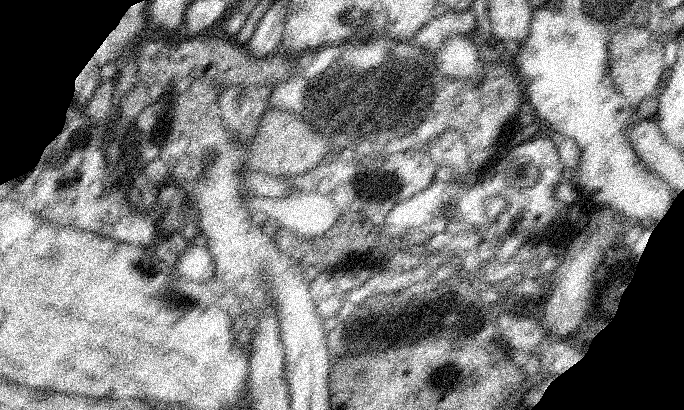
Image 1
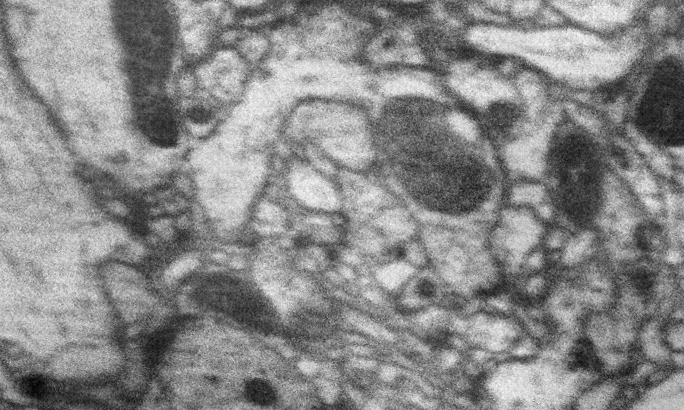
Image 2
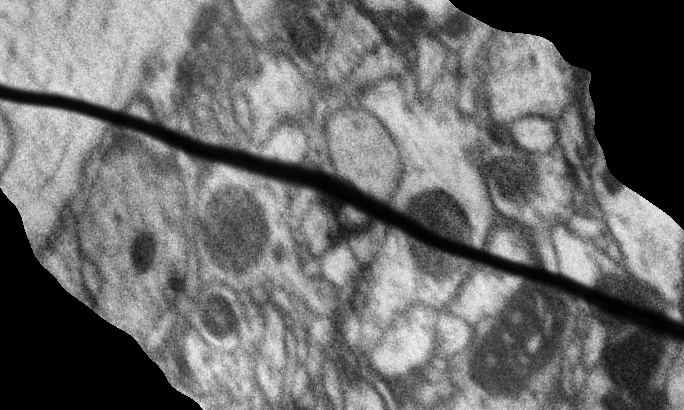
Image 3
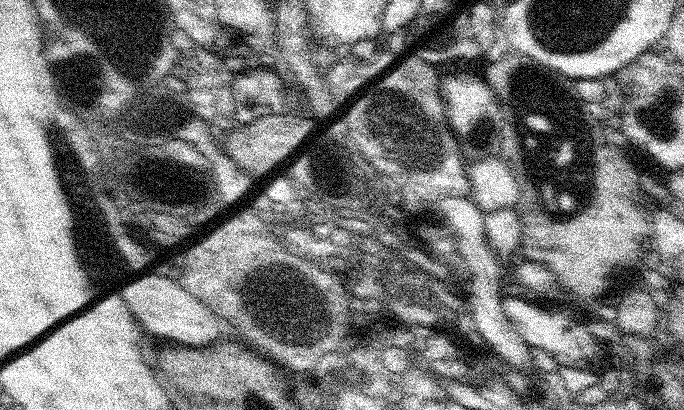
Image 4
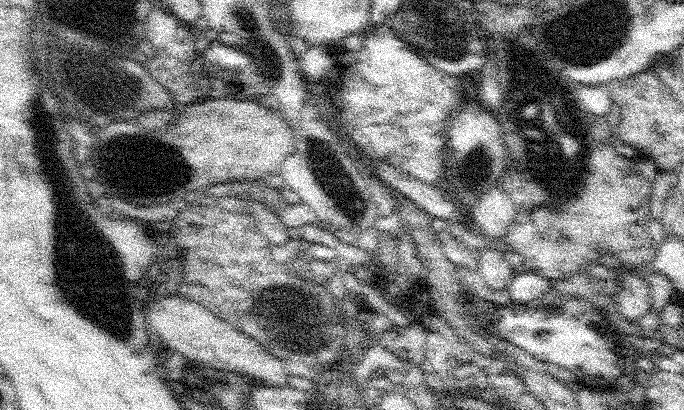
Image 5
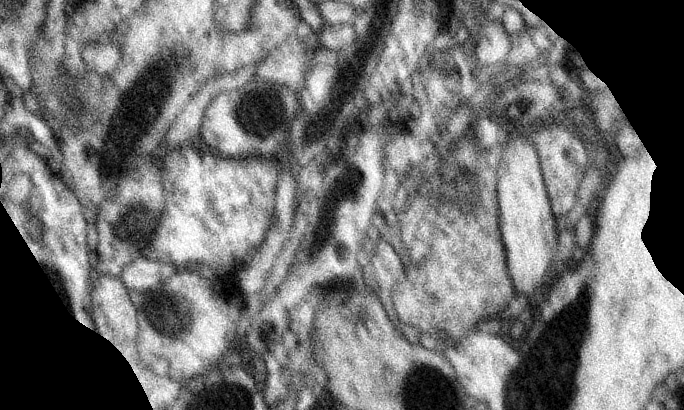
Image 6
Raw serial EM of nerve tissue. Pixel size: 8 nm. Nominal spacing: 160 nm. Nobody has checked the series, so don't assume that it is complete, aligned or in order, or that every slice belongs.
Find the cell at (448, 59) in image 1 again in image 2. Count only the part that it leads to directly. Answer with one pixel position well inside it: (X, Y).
(519, 232)

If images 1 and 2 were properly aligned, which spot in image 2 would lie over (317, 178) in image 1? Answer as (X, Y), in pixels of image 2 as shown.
(349, 169)

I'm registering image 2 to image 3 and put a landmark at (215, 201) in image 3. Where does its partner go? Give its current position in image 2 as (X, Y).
(268, 318)

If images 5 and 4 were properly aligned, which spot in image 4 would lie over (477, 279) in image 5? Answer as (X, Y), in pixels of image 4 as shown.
(469, 268)

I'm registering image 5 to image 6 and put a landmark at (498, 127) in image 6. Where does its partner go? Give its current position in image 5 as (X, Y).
(327, 379)

